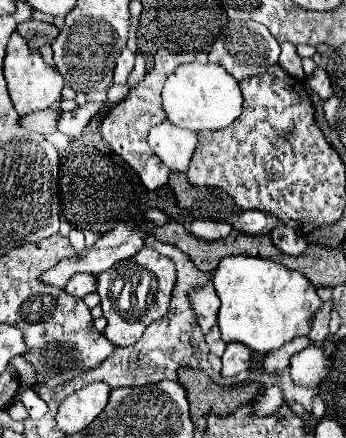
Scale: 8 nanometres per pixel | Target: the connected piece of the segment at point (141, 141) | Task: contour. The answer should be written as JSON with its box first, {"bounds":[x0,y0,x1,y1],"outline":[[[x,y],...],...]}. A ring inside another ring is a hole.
{"bounds":[99,50,196,190],"outline":[[[157,50],[157,54],[153,56],[153,66],[147,70],[145,80],[131,90],[101,122],[99,130],[105,138],[105,142],[109,144],[109,148],[113,150],[113,154],[117,154],[125,164],[129,164],[137,178],[140,178],[142,184],[145,184],[147,190],[157,190],[161,186],[168,184],[171,171],[155,154],[153,150],[147,146],[147,134],[151,130],[151,126],[157,126],[165,120],[165,112],[161,108],[161,88],[163,88],[167,76],[179,66],[193,62],[196,58],[195,52],[182,52],[181,54],[169,54],[169,50]]]}

